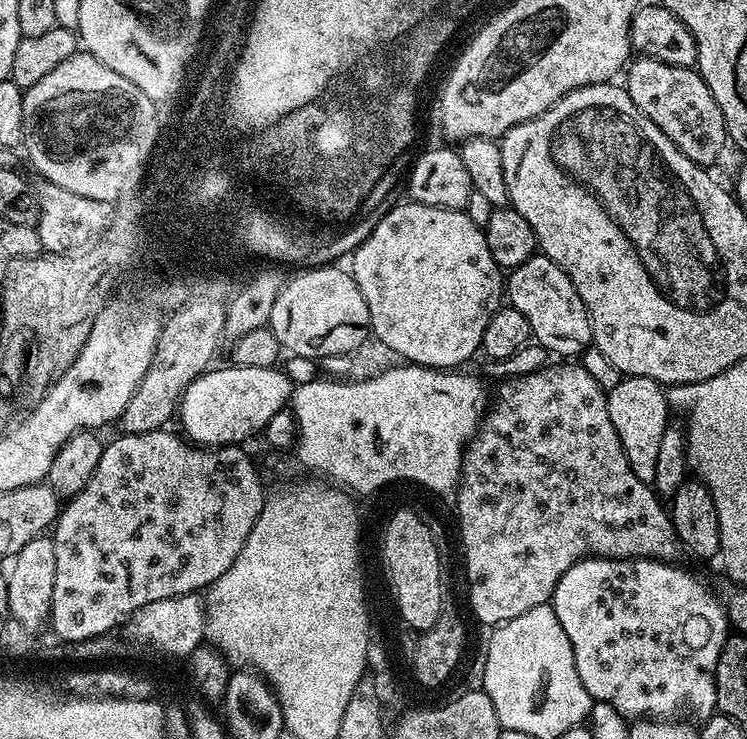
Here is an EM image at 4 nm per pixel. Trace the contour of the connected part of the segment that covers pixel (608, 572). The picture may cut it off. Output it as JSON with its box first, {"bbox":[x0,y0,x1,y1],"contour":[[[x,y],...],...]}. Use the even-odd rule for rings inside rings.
{"bbox":[550,558,730,718],"contour":[[[589,558],[575,564],[567,574],[556,584],[556,589],[552,591],[550,607],[559,623],[561,632],[567,636],[572,643],[572,661],[576,664],[576,673],[580,683],[591,688],[592,672],[600,676],[592,684],[593,693],[601,692],[604,695],[603,703],[611,707],[612,711],[621,718],[627,716],[640,716],[642,718],[646,712],[652,716],[668,716],[676,707],[682,704],[680,695],[687,693],[691,698],[697,700],[708,699],[708,702],[715,701],[716,698],[716,663],[720,657],[720,652],[724,649],[724,641],[730,636],[730,623],[725,616],[725,609],[721,603],[691,576],[684,568],[674,568],[670,564],[659,564],[661,561],[656,558],[636,558],[633,560],[610,560],[607,558]]]}

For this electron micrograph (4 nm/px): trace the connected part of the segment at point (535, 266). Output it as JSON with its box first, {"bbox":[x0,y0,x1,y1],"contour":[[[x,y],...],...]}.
{"bbox":[506,254,593,356],"contour":[[[543,254],[533,255],[509,276],[512,277],[506,280],[507,299],[509,296],[511,307],[524,315],[539,347],[549,353],[561,352],[564,356],[572,356],[593,343],[590,313],[576,292],[572,277],[555,260]]]}

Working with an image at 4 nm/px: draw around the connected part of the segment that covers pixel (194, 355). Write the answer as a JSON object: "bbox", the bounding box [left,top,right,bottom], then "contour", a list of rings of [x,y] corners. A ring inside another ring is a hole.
{"bbox":[122,300,225,436],"contour":[[[198,300],[195,303],[187,303],[177,307],[169,320],[163,321],[160,329],[160,337],[156,343],[156,353],[142,378],[142,382],[134,390],[130,402],[126,406],[122,417],[123,431],[133,436],[142,436],[146,432],[155,432],[163,429],[168,419],[177,415],[180,399],[184,397],[184,392],[198,377],[209,371],[212,355],[216,352],[216,347],[220,344],[220,338],[224,333],[225,306],[221,303],[213,303],[209,300]]]}

